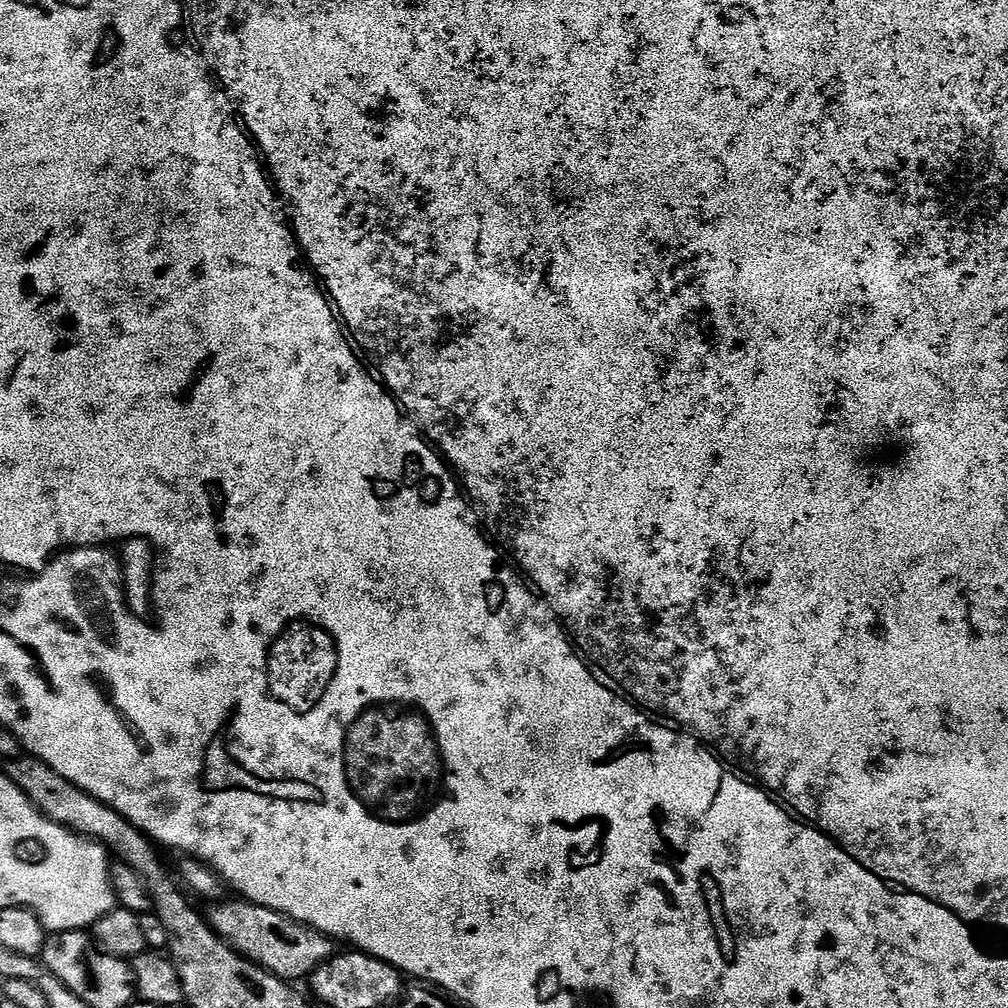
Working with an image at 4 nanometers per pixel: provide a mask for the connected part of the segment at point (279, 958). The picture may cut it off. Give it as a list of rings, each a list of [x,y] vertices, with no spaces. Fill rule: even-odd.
[[[227,898],[221,902],[211,905],[212,908],[206,912],[206,923],[229,948],[233,948],[239,956],[263,968],[266,972],[271,972],[280,980],[297,982],[296,980],[307,981],[318,966],[322,966],[330,957],[337,955],[338,944],[326,933],[320,932],[317,928],[311,928],[308,924],[303,924],[297,920],[291,920],[288,916],[283,916],[280,912],[275,912],[269,908],[263,908],[257,904],[250,904],[243,898],[232,898],[236,900],[228,901]]]

